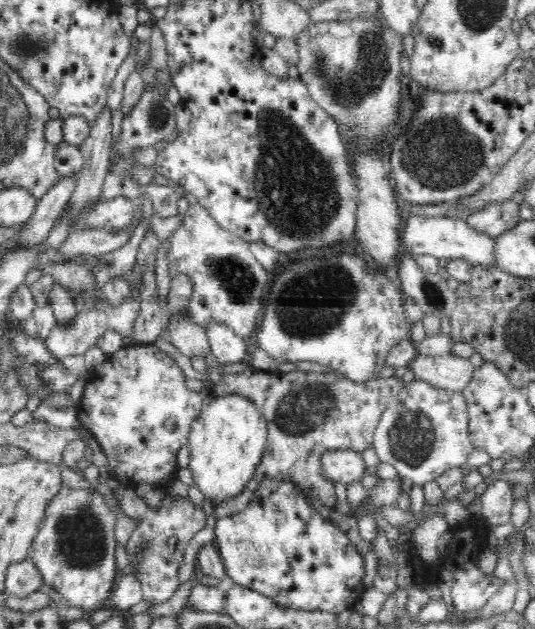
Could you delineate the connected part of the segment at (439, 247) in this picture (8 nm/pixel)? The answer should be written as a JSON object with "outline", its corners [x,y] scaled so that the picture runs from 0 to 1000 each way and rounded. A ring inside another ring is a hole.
{"outline":[[[757,343],[751,359],[751,382],[748,382],[753,401],[770,407],[807,407],[836,412],[871,412],[884,421],[923,424],[923,404],[927,388],[923,377],[890,366],[862,347],[834,345],[785,345]]]}

